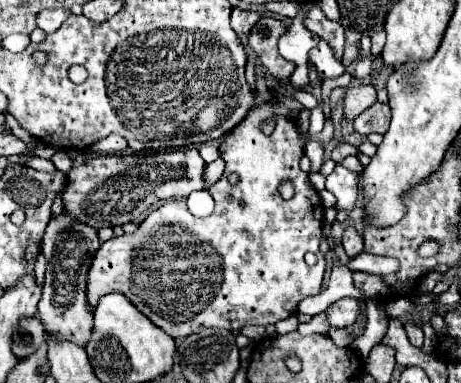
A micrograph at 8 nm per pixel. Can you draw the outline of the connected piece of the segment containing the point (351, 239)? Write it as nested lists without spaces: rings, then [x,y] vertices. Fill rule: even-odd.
[[[348,227],[348,229],[344,231],[342,245],[344,245],[344,251],[346,251],[348,257],[356,257],[356,255],[360,255],[360,253],[364,251],[364,241],[362,241],[362,237],[356,233],[356,229],[352,229],[352,227]]]

